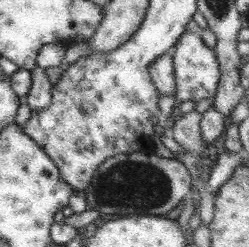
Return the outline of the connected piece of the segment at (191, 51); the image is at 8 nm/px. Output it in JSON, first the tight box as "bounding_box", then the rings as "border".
{"bounding_box":[172,31,221,101],"border":[[[184,31],[180,35],[172,55],[173,75],[175,76],[176,101],[202,101],[212,99],[218,91],[221,73],[216,54],[206,46],[201,34]]]}

